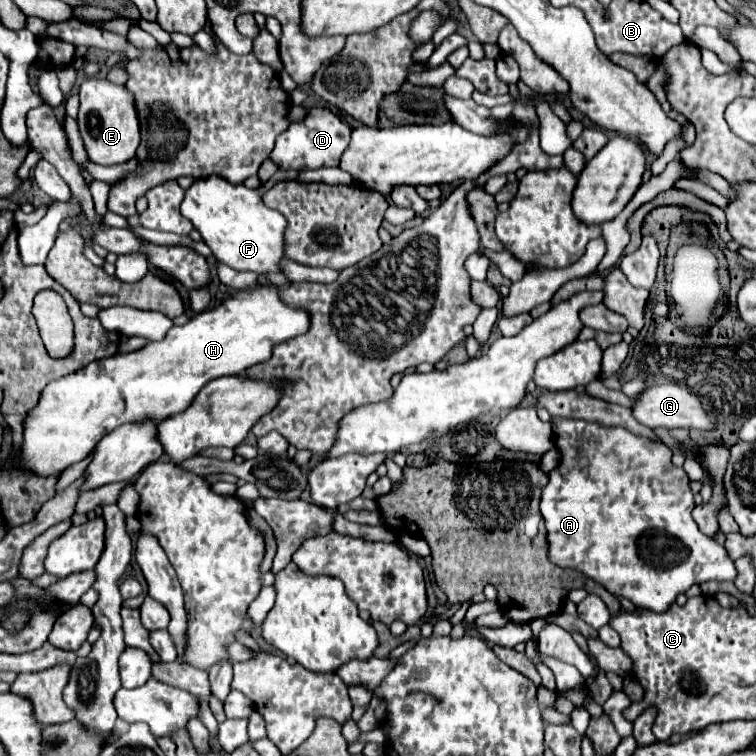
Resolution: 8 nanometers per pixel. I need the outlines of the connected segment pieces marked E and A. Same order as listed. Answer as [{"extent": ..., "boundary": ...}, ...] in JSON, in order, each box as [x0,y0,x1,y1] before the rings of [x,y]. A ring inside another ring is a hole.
[{"extent":[79,78,141,164],"boundary":[[[85,78],[79,86],[79,130],[83,136],[83,142],[87,146],[87,154],[91,162],[97,164],[121,164],[135,156],[135,150],[141,140],[141,126],[139,126],[139,114],[135,108],[135,96],[125,84],[113,84],[107,78]]]},{"extent":[541,418,737,612],"boundary":[[[553,418],[551,422],[553,422],[553,432],[557,434],[557,448],[559,448],[563,458],[561,458],[559,466],[549,472],[549,484],[543,488],[543,494],[541,494],[541,514],[543,514],[545,526],[547,526],[547,548],[549,548],[547,556],[555,566],[577,570],[577,572],[585,574],[587,578],[595,580],[597,584],[605,586],[611,594],[623,596],[623,598],[631,600],[637,608],[653,610],[653,612],[667,610],[667,606],[671,602],[675,602],[677,594],[685,592],[693,584],[701,584],[711,580],[734,581],[737,578],[737,568],[735,568],[733,560],[729,558],[725,546],[717,544],[711,536],[705,536],[699,530],[699,526],[693,522],[691,512],[695,508],[695,502],[693,502],[693,492],[689,488],[689,478],[681,468],[675,468],[671,464],[671,450],[665,444],[647,440],[643,436],[635,436],[625,428],[603,428],[599,424],[591,424],[591,422],[585,422],[585,420]]]}]

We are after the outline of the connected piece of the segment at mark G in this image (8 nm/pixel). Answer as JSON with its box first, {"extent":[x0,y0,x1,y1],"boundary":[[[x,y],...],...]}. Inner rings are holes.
{"extent":[633,384,715,430],"boundary":[[[663,384],[661,386],[651,386],[647,390],[643,390],[637,400],[633,402],[633,418],[637,422],[641,422],[643,426],[649,428],[697,428],[697,430],[713,430],[715,428],[715,420],[709,418],[703,408],[701,402],[695,394],[691,394],[689,390],[683,390],[681,384]]]}

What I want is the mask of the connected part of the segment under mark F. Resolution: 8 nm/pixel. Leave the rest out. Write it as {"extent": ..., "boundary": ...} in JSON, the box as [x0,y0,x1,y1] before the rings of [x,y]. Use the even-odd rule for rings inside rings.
{"extent":[181,176,287,276],"boundary":[[[219,176],[195,182],[181,202],[181,214],[193,222],[201,232],[203,242],[211,248],[213,256],[235,270],[249,270],[259,276],[281,272],[279,262],[285,258],[285,230],[287,220],[277,210],[265,208],[259,202],[261,192],[245,184],[231,184]]]}

